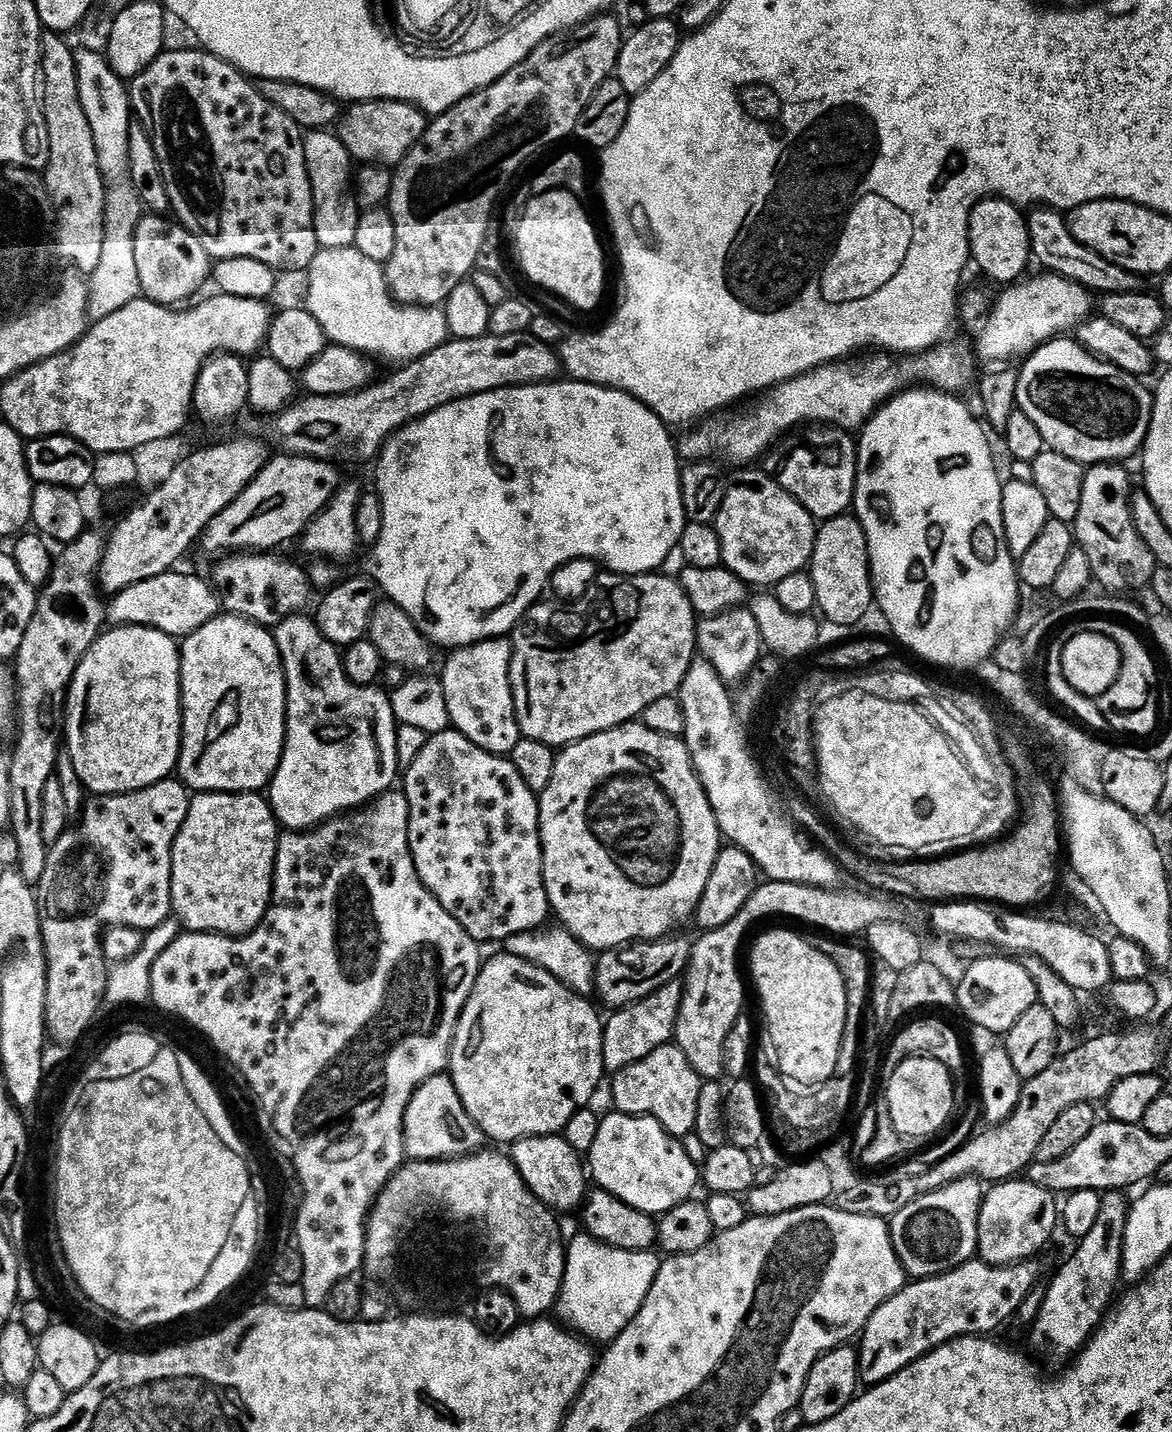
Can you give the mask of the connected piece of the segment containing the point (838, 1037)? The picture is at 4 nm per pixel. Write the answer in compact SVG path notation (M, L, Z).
M768 932L765 936L758 937L756 945L752 948L752 976L756 979L756 992L760 995L760 1004L764 1007L764 1016L768 1019L766 1031L776 1032L776 1044L780 1044L780 1057L784 1059L784 1069L787 1072L792 1072L792 1076L800 1076L800 1080L821 1080L824 1083L824 1076L835 1077L842 1038L846 1030L846 1014L848 1013L848 991L836 963L826 954L818 951L809 941L807 944L796 932Z

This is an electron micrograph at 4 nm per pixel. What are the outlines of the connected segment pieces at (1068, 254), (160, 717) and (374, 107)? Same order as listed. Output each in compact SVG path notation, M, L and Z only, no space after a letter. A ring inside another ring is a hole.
M1040 206L1033 212L1036 213L1027 217L1032 254L1037 261L1041 260L1048 267L1045 269L1049 273L1066 278L1070 282L1078 282L1083 288L1096 294L1141 291L1142 280L1135 272L1127 272L1122 266L1110 262L1110 258L1106 258L1102 254L1090 250L1090 246L1082 246L1082 242L1078 242L1078 238L1068 228L1068 221L1063 211Z
M133 624L109 627L86 653L68 687L66 754L78 770L81 785L97 797L141 792L179 769L183 745L184 695L177 637Z
M370 100L351 105L352 113L345 115L338 135L353 161L364 166L395 169L410 154L410 150L426 134L430 120L423 110L406 100Z

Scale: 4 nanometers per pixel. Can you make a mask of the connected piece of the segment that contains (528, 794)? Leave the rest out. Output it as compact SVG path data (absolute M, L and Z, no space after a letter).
M455 730L437 732L429 735L427 742L418 754L418 758L414 758L414 762L407 765L402 776L402 784L403 780L402 791L410 802L412 857L416 863L421 882L436 895L438 902L442 902L446 911L477 942L485 942L484 940L503 942L509 940L511 936L517 936L523 932L535 932L543 929L549 923L549 921L547 922L548 916L550 920L550 905L544 881L544 855L542 854L542 838L540 837L540 797L530 790L530 786L526 786L526 778L522 778L522 774L518 774L511 759L508 756L495 756L492 752L482 750L482 746L474 746L474 742L470 742L470 738L466 738L461 732Z

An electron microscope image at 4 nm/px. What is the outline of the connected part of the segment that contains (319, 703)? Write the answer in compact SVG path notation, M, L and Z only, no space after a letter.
M301 614L276 625L274 635L288 682L288 737L284 756L270 785L270 803L277 821L285 829L307 832L341 814L363 809L389 791L395 780L397 783L402 772L398 721L389 693L353 682L344 668L341 649L324 637L311 615Z

